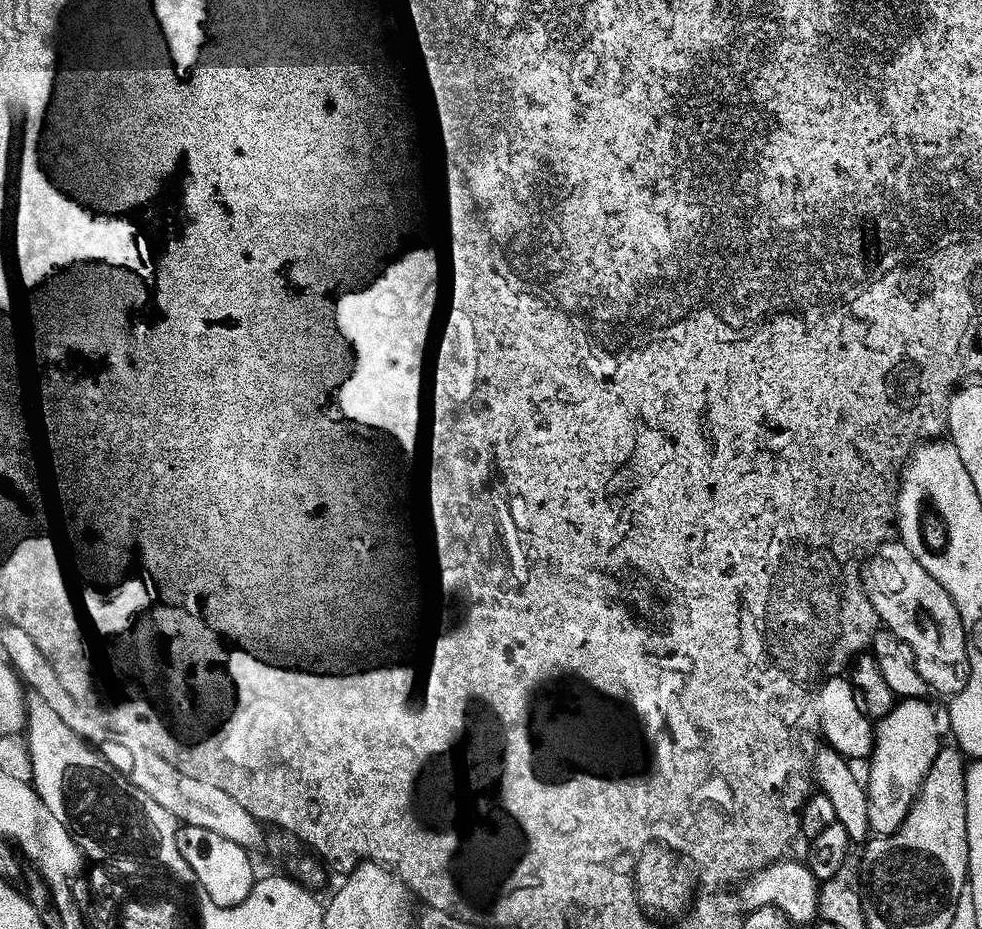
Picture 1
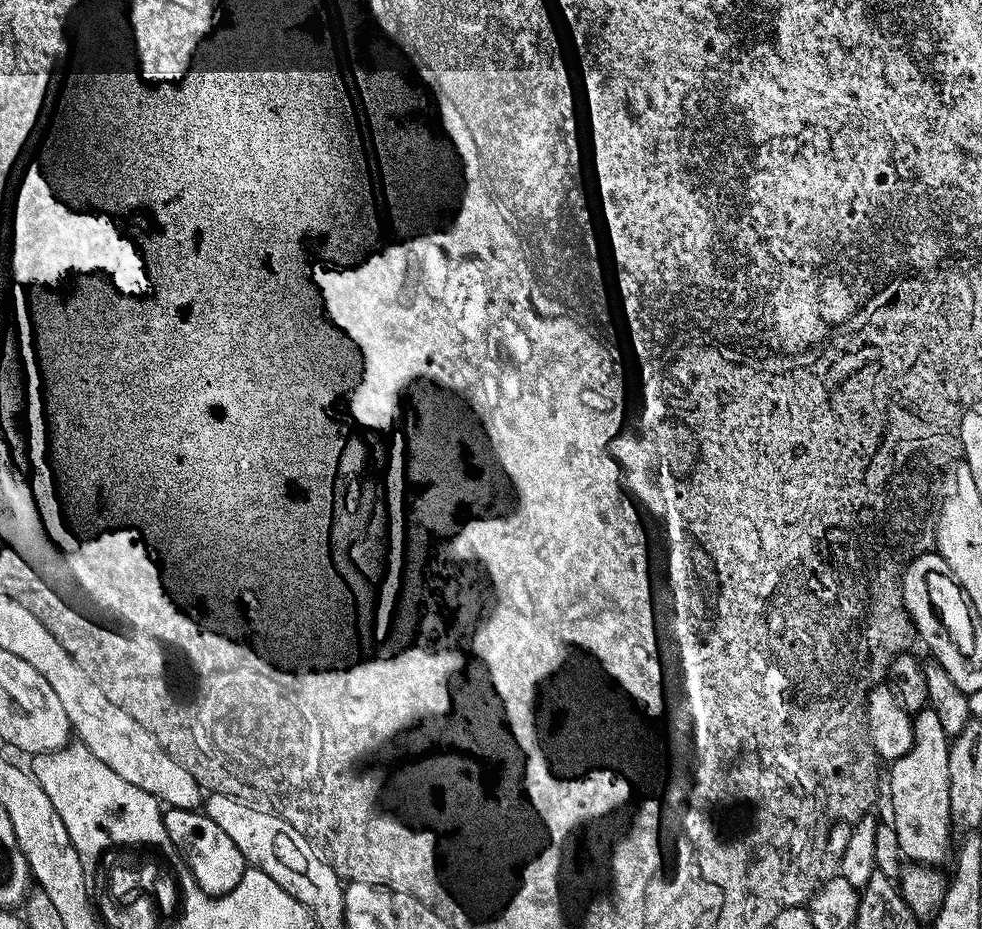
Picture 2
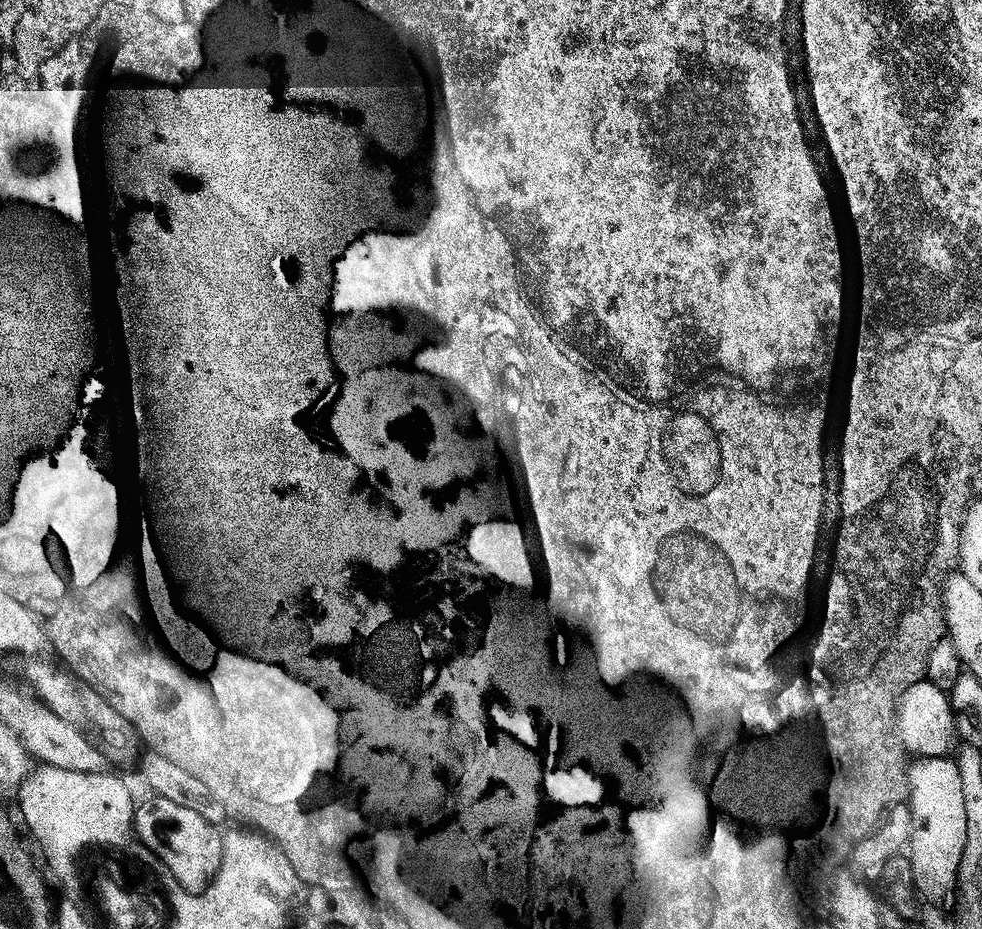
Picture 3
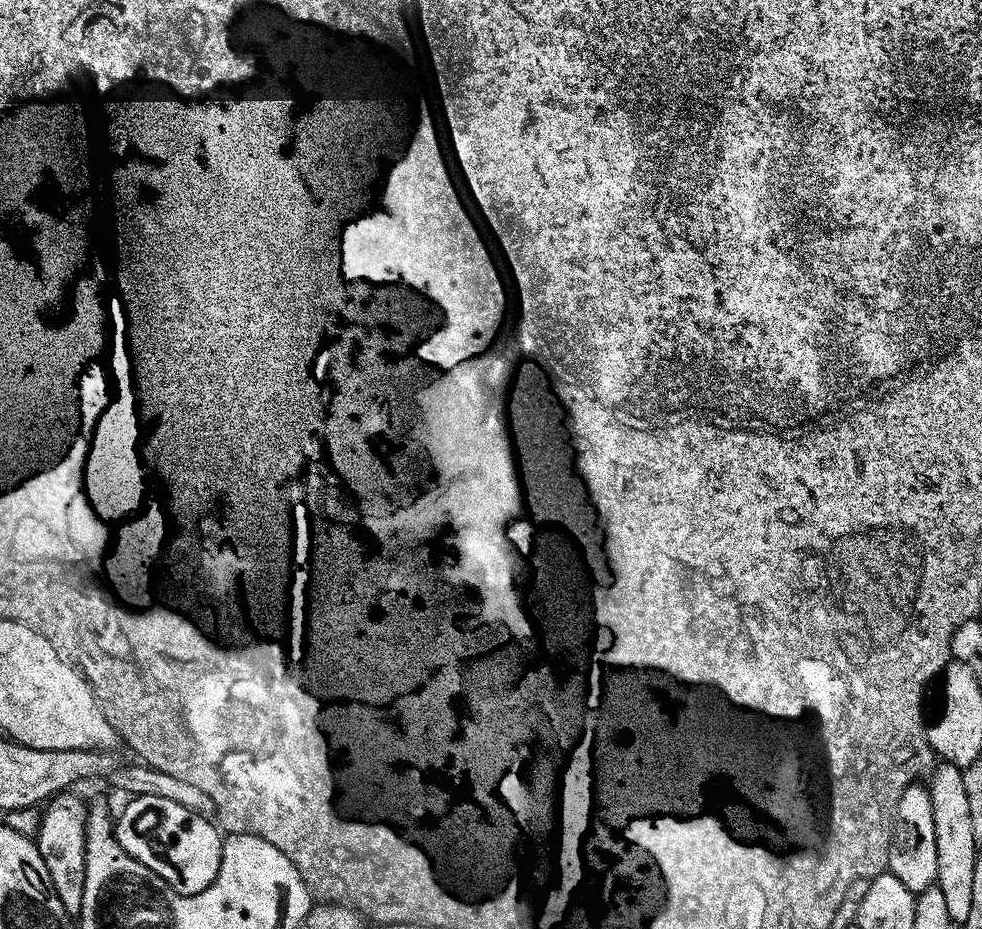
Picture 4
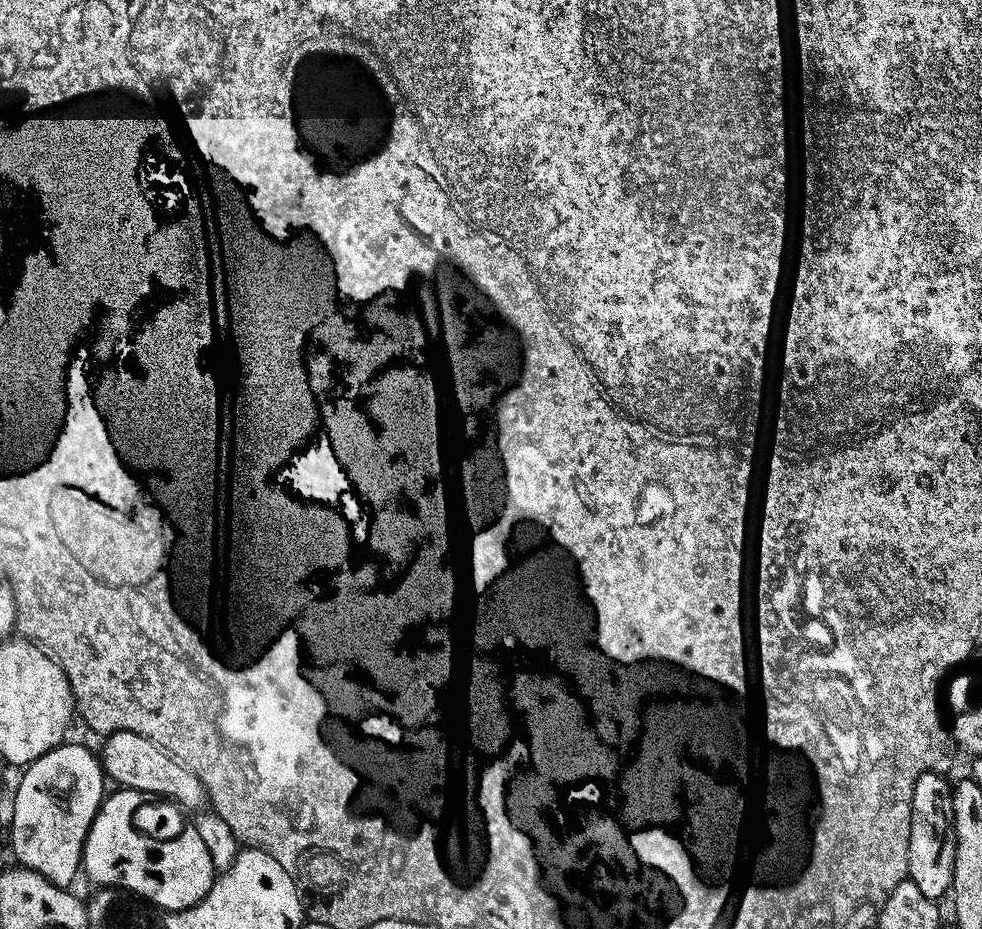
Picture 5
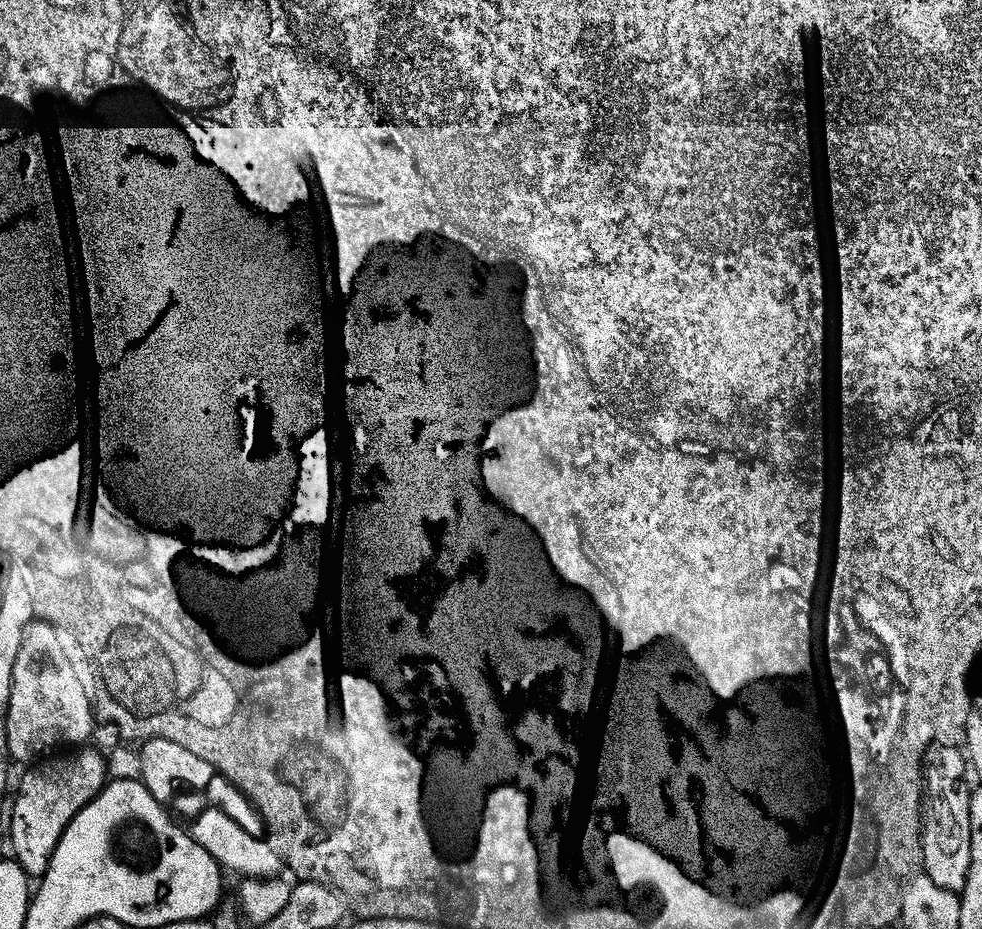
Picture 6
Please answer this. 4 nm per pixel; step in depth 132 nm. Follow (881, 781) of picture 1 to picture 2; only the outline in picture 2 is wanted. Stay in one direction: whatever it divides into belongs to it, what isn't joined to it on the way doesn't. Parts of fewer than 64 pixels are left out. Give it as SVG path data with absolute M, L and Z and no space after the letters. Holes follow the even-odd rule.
M931 706L924 707L920 712L915 713L914 716L914 739L912 741L912 749L906 753L902 758L891 761L890 768L892 773L887 773L886 784L888 780L888 796L892 799L892 828L896 831L896 844L905 852L909 857L909 861L917 864L927 864L929 866L940 866L943 865L943 860L950 856L950 848L948 852L948 834L952 831L952 815L950 814L950 766L948 765L948 745L950 738L942 730L942 722L938 722L938 714L934 714L934 710Z

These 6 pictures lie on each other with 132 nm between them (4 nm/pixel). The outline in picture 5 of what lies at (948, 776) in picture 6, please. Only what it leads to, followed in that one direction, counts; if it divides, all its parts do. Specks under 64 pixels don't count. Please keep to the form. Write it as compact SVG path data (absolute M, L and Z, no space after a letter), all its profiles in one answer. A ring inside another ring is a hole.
M939 771L924 772L918 782L912 784L912 821L910 822L910 847L907 854L908 879L914 882L926 898L939 901L940 896L947 897L954 878L954 854L956 853L956 835L954 834L954 810L952 809L953 785Z

